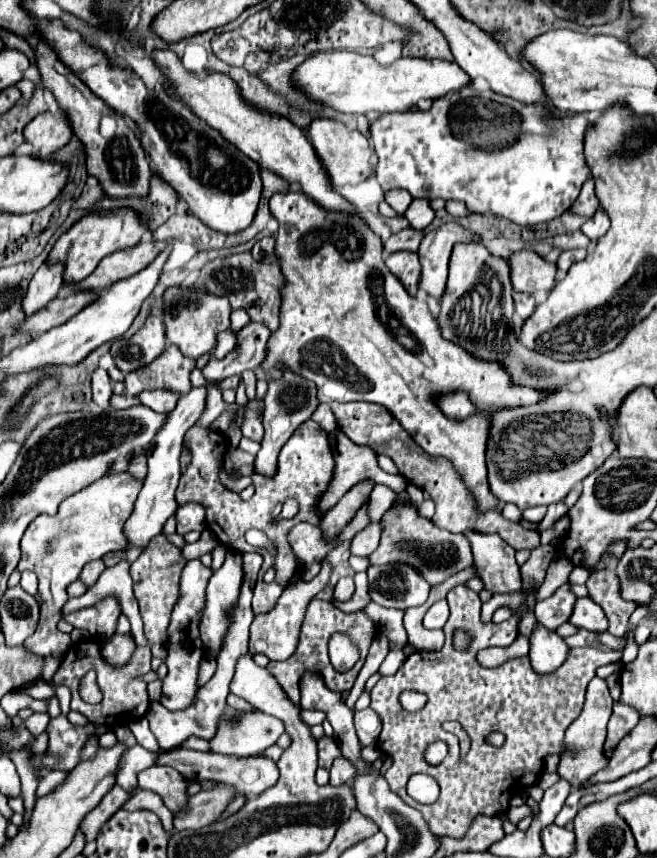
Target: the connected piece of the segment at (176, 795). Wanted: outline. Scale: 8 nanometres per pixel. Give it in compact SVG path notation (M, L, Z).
M153 766L139 774L139 788L157 792L173 816L187 810L187 800L189 800L187 786L189 786L189 780L181 772L169 766L163 766L163 768Z

